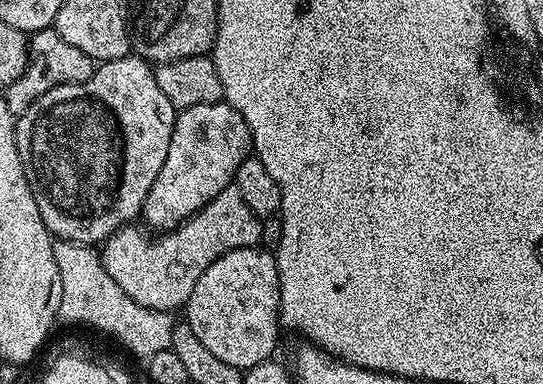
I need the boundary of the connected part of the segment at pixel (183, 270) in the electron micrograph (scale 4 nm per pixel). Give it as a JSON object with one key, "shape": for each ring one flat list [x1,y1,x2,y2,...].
{"shape":[[235,185,223,189,219,197,207,201,203,209,199,209,192,215,186,223,180,227,158,234,157,239,149,243,149,239,144,235,146,232,137,225,126,225,120,227,115,234,109,236,100,248,99,254,102,265,106,267,107,273,113,277,124,293,127,293,131,300,137,301,139,305,145,305,149,309,163,310,170,313,184,308,185,303,191,297,191,289,195,289,195,281,207,273,207,269,215,261,219,261,221,255,231,253,235,249,244,247,255,247,261,241,261,220,251,209,247,209,247,201,243,201,243,193]]}

